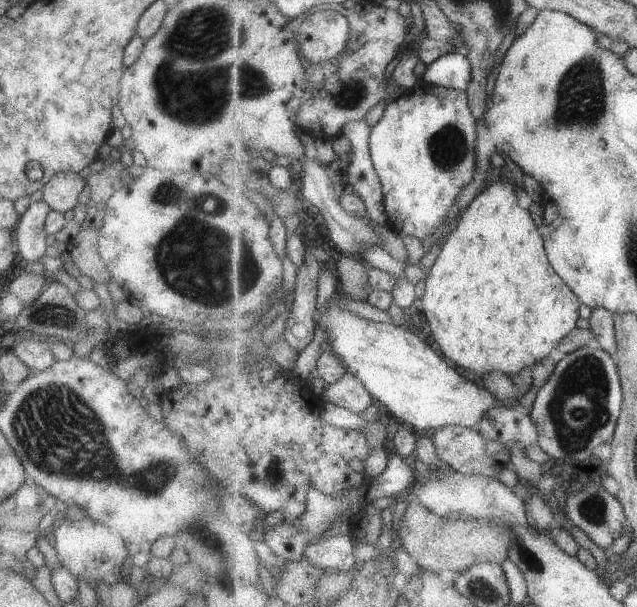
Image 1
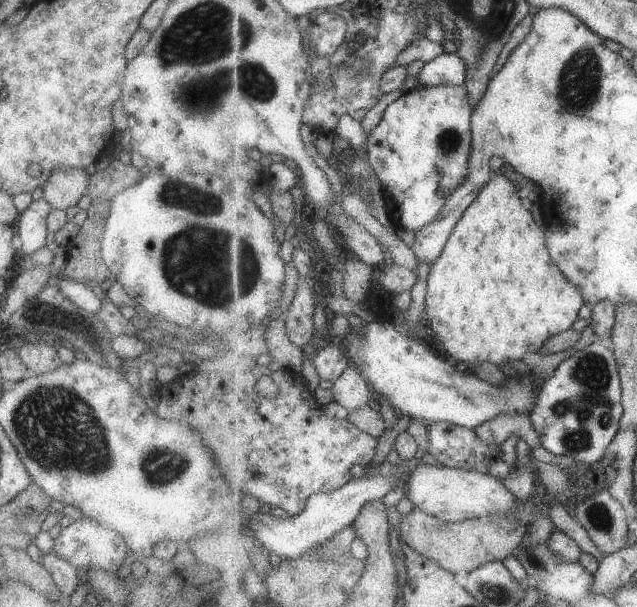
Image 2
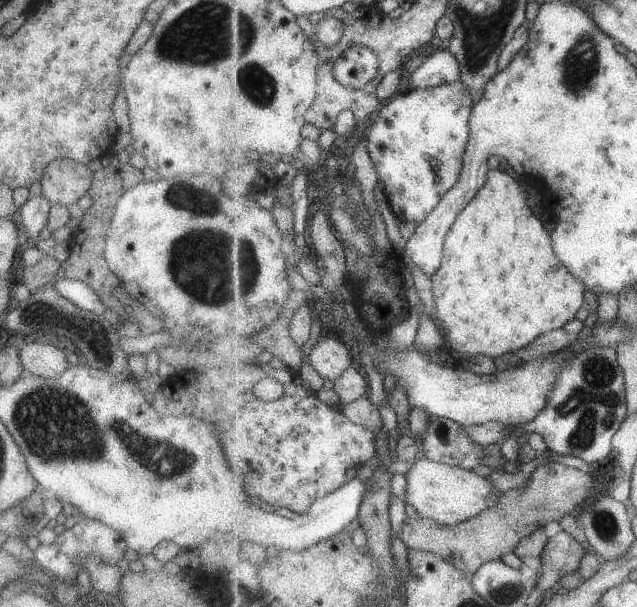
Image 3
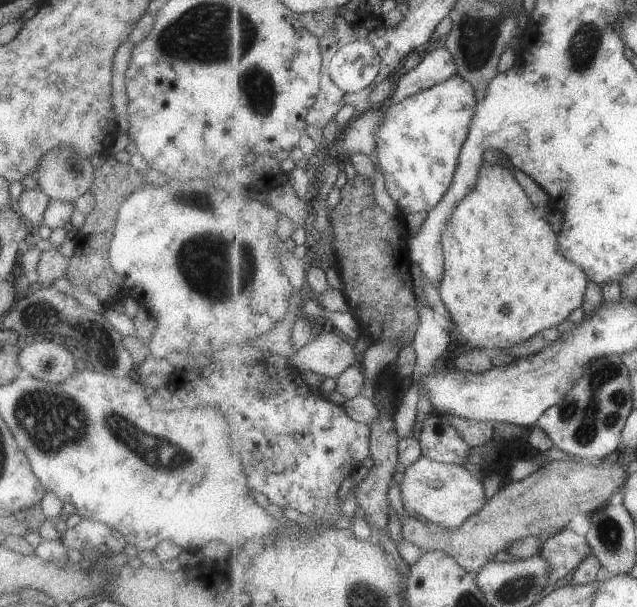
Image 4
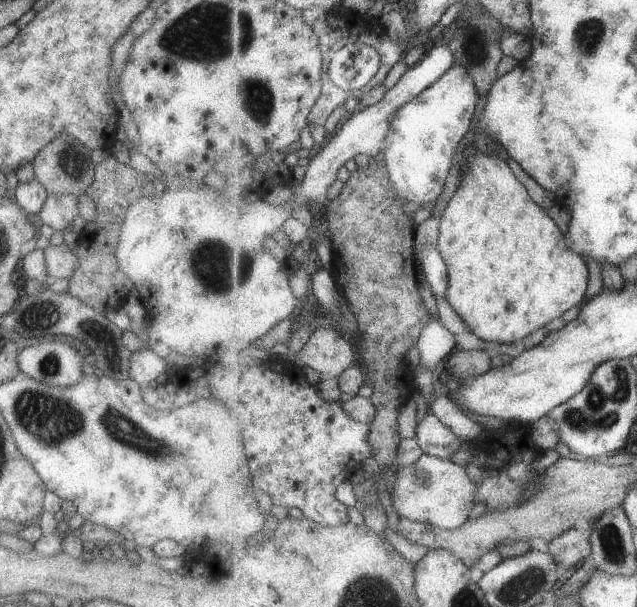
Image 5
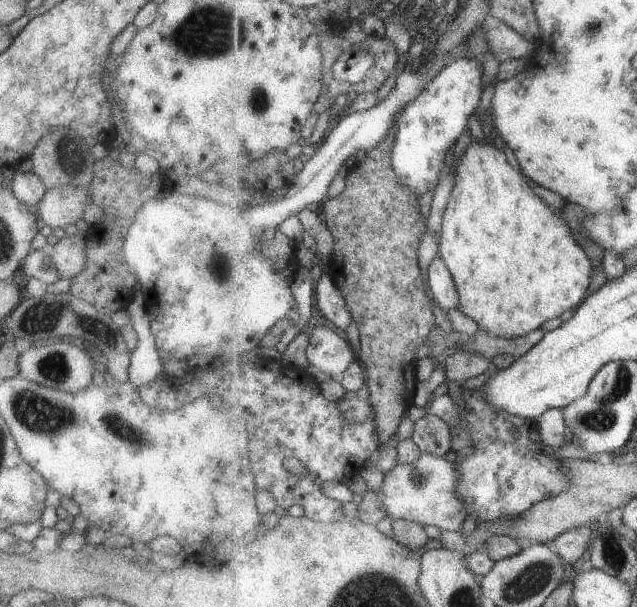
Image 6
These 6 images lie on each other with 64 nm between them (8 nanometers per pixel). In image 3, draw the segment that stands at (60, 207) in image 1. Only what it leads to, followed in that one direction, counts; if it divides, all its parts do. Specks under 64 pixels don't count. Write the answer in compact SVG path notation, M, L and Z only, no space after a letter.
M61 158L43 168L41 174L42 195L53 205L67 206L73 204L89 190L92 172L87 164Z

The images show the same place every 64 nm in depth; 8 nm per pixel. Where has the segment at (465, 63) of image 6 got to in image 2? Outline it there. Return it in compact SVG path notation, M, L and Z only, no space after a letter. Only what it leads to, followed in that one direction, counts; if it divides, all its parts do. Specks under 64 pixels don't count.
M413 84L406 93L384 110L378 125L368 134L368 156L384 187L387 209L395 228L417 232L435 223L450 197L470 174L470 157L474 144L472 120L474 108L466 86L429 87Z

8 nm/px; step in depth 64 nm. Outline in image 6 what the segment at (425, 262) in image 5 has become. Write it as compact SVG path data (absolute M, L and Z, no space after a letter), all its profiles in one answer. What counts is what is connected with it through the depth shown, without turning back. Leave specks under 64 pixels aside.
M439 255L427 267L427 273L430 293L439 307L447 311L459 310L459 292L453 274Z

